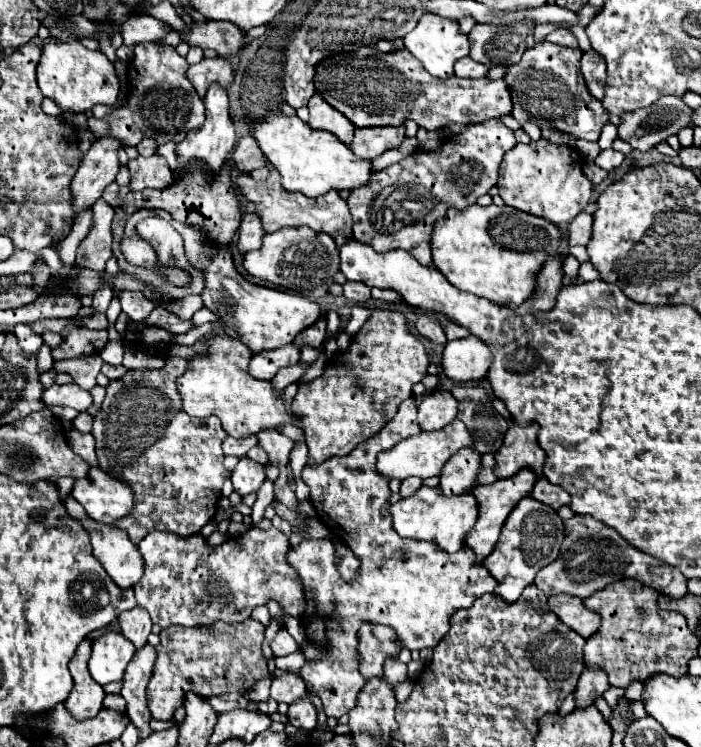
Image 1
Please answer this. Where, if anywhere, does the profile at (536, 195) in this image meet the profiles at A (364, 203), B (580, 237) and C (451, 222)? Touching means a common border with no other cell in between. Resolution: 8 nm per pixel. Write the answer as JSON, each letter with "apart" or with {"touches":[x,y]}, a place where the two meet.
{"A":{"touches":[501,162]},"B":{"touches":[575,217]},"C":{"touches":[533,214]}}

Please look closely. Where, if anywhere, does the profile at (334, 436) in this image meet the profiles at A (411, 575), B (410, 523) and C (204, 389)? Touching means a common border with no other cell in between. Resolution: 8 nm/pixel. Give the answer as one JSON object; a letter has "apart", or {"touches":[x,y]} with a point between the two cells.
{"A":{"touches":[363,440]},"B":"apart","C":{"touches":[298,416]}}

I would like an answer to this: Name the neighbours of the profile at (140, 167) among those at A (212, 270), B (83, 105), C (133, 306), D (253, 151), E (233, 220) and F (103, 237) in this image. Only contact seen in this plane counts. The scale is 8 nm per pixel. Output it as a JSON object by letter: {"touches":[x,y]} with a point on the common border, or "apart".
{"A":"apart","B":"apart","C":"apart","D":"apart","E":{"touches":[154,188]},"F":"apart"}

